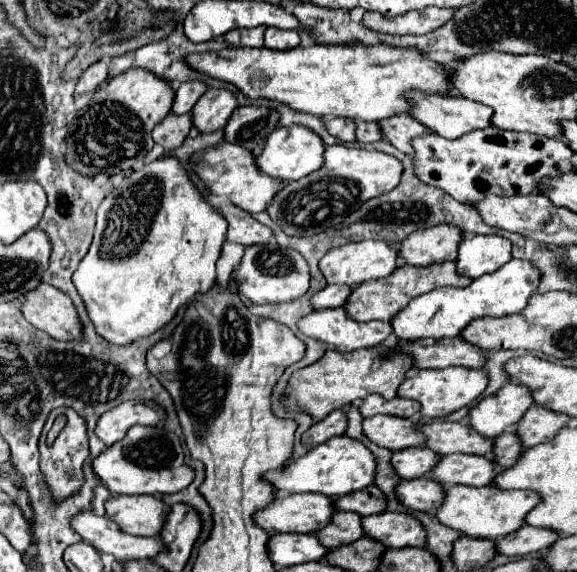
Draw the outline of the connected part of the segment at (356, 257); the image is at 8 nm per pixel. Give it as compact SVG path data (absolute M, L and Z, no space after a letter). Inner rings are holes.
M369 239L369 241L359 241L359 243L345 243L341 247L331 249L327 255L323 255L323 259L319 261L319 271L323 273L327 285L341 283L341 285L357 287L365 281L383 279L391 275L397 269L397 257L399 257L397 251L381 241Z

